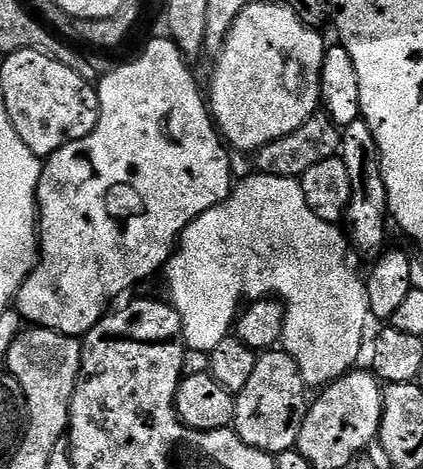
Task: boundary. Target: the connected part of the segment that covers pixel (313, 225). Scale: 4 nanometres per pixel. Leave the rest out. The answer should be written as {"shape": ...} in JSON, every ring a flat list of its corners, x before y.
{"shape":[[261,173,253,174,248,176,247,179,240,180,239,183,237,180,233,184,230,196,224,202,218,203,215,207,208,209,204,213,200,213,185,227,182,234,178,236,177,244,174,250,170,252,170,262,164,268,166,283,170,286,168,299,180,313,182,337,186,341,187,348,207,352,216,349,216,345,220,345,220,341,224,341,231,334,244,301,265,299,267,297,273,297,281,301,286,309,281,346,284,348,286,354,292,356,296,361,296,365,302,374,302,380,306,382,307,388,314,389,315,387,315,389,321,389,327,383,332,383,335,379,340,378,341,375,345,375,347,371,357,364,354,362,362,355,362,338,366,335,366,322,371,322,372,319,370,306,368,305,364,271,358,268,356,260,350,259,352,244,344,234,343,228,324,221,320,217,316,217,316,213,312,213,312,209,304,201,304,189,298,179,263,175]]}

